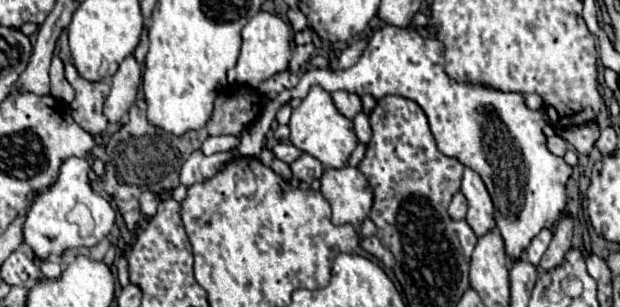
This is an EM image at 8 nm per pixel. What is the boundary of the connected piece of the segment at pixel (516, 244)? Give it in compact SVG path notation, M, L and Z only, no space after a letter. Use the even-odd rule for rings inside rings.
M383 26L377 30L359 62L349 70L311 68L301 76L295 88L283 90L275 100L269 100L259 120L241 134L241 144L237 148L239 154L259 158L265 144L265 134L275 120L277 110L295 98L303 100L315 84L327 92L347 90L355 94L371 94L375 100L387 94L399 94L415 100L429 118L439 152L449 158L457 158L463 166L473 168L485 182L497 210L493 216L511 264L523 256L525 248L531 244L533 236L541 232L541 228L553 230L557 220L565 216L565 186L571 176L571 166L567 166L563 158L551 154L545 144L545 112L529 110L523 96L515 92L457 84L443 70L443 44L439 40L429 36L425 38L415 30L397 26Z

